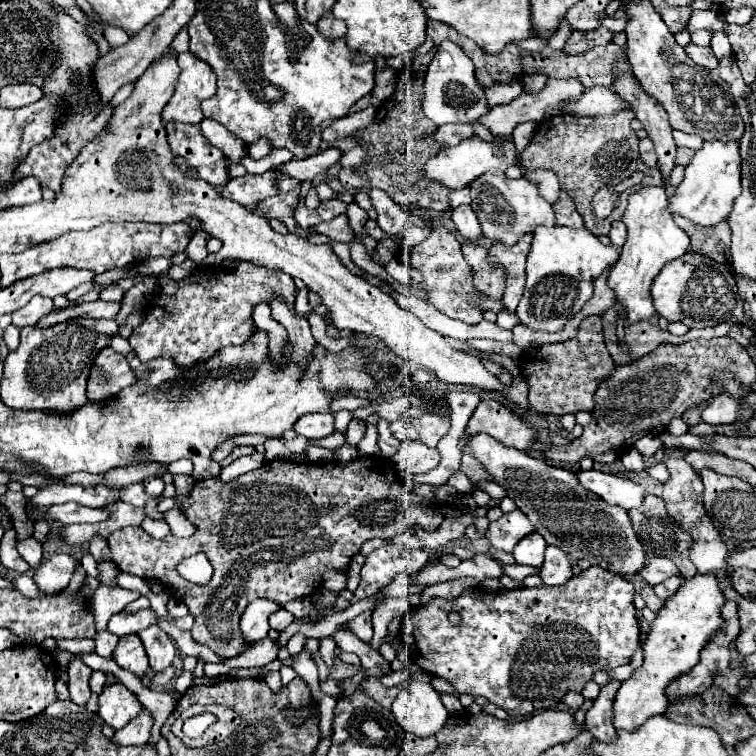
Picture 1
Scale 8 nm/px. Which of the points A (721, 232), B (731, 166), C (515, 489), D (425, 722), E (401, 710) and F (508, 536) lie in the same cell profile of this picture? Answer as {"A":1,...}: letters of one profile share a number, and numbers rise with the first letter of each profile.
{"A":1,"B":2,"C":3,"D":4,"E":4,"F":5}

